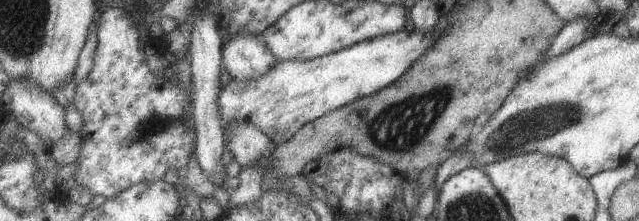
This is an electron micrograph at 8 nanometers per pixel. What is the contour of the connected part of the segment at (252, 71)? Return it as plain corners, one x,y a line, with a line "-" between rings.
235,36
224,52
227,71
233,79
244,82
265,77
281,61
267,41
259,36

